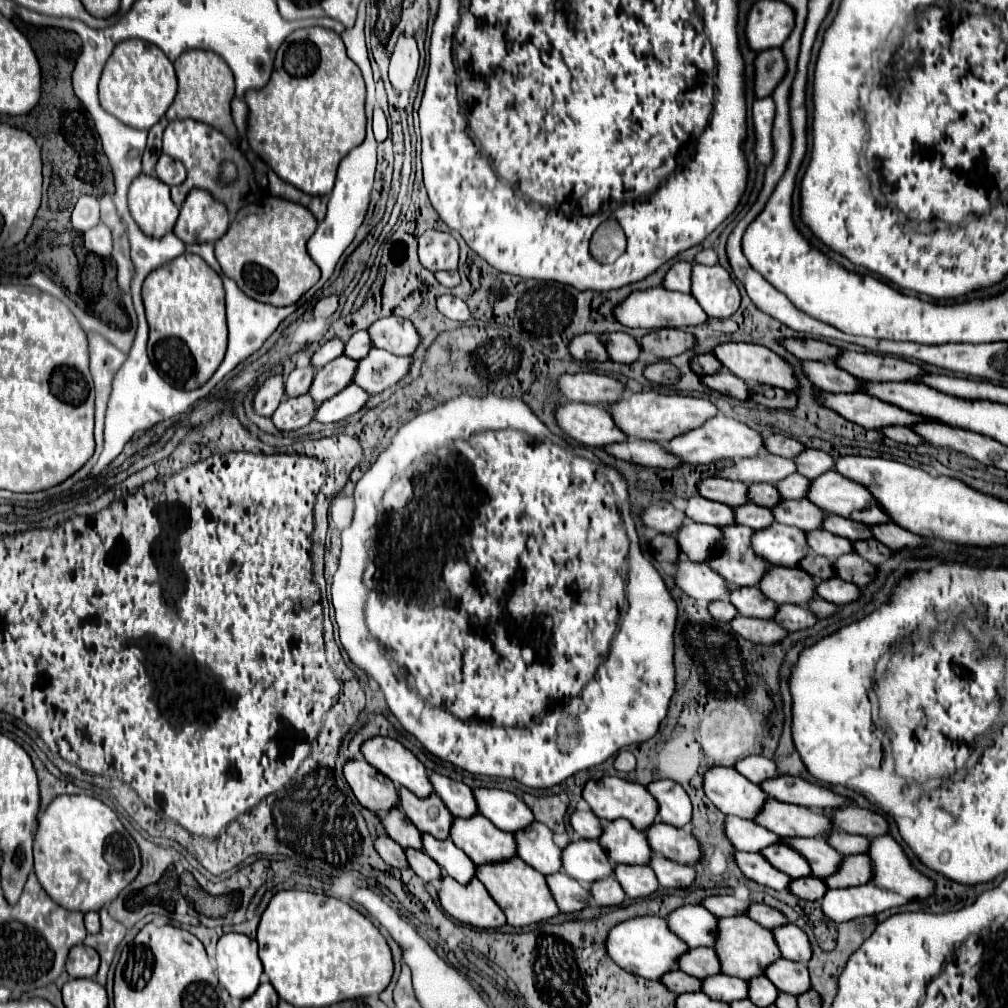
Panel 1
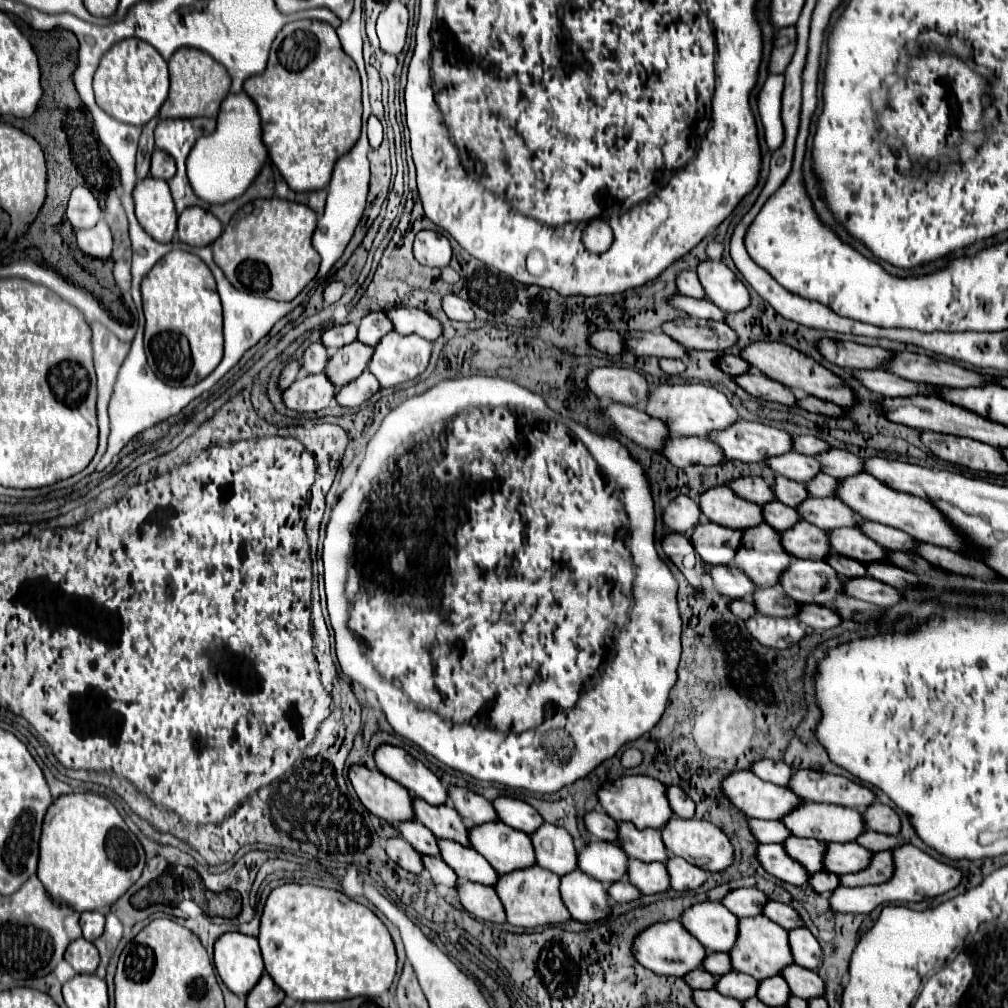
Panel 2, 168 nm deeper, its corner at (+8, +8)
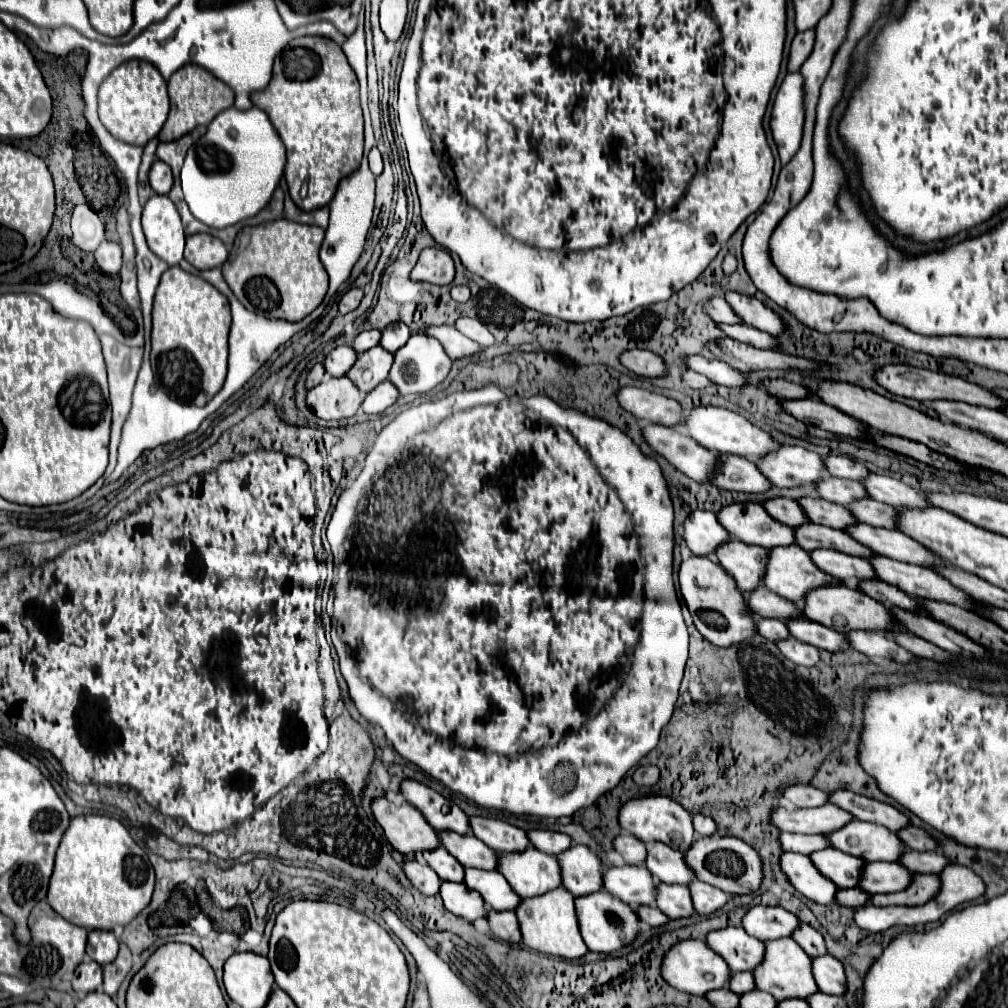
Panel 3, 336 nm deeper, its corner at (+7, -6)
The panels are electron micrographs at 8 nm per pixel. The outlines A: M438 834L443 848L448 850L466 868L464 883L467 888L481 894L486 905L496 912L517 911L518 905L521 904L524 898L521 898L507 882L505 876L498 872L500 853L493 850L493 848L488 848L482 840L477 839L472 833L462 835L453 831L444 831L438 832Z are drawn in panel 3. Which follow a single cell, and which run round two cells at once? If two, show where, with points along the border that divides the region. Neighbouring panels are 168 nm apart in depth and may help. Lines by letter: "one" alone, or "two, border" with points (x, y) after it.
A: two, border (466, 868), (477, 867), (479, 869), (497, 871)

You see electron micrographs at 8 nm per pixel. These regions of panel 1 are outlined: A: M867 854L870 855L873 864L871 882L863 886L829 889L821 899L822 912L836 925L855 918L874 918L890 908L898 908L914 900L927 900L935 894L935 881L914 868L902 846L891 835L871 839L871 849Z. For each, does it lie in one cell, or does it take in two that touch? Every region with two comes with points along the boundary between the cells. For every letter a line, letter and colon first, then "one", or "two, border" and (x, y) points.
A: one

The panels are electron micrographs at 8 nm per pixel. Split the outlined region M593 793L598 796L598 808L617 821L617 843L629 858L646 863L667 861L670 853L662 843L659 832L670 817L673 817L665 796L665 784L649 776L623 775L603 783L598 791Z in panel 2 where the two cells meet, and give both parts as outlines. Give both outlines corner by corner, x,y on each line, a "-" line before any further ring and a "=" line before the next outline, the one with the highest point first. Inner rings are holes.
630,775
607,781
595,793
598,799
598,808
603,809
616,821
632,822
636,828
662,829
664,824
673,817
671,806
665,796
665,784
654,778
643,775
=
617,821
617,843
629,858
641,862
665,862
669,850
662,843
659,829
636,828
629,821

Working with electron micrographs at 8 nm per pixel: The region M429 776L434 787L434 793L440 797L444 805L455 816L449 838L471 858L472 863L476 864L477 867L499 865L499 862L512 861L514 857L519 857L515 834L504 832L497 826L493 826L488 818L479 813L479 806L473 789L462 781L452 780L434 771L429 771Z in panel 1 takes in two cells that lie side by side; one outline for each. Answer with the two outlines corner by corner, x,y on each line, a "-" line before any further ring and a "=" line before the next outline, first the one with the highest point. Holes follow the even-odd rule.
429,771
434,793
440,797
455,818
472,818
479,813
473,789
462,781
455,781
447,776
=
480,813
468,819
454,817
449,838
477,867
499,865
499,862
519,857
515,834
493,826

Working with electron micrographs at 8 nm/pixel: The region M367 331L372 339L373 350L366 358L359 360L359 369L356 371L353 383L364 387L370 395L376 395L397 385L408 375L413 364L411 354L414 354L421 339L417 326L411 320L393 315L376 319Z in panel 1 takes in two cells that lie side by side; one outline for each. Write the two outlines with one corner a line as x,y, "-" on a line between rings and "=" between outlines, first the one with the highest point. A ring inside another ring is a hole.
393,315
376,319
367,331
373,348
395,355
411,356
421,341
420,332
411,320
=
373,348
366,358
359,360
353,383
364,387
370,395
381,394
403,380
412,364
411,356
395,355
388,350

